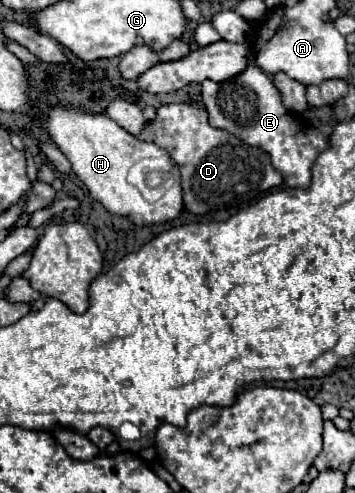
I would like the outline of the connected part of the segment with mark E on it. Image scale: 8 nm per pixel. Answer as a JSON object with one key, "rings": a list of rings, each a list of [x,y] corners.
{"rings":[[[249,64],[241,74],[225,82],[207,80],[203,82],[203,100],[213,128],[223,128],[245,144],[263,148],[271,156],[273,168],[281,172],[289,188],[307,188],[311,164],[315,162],[315,156],[327,148],[329,136],[317,128],[305,128],[299,122],[295,128],[293,114],[283,106],[279,90],[265,72],[261,72],[255,64]]]}

